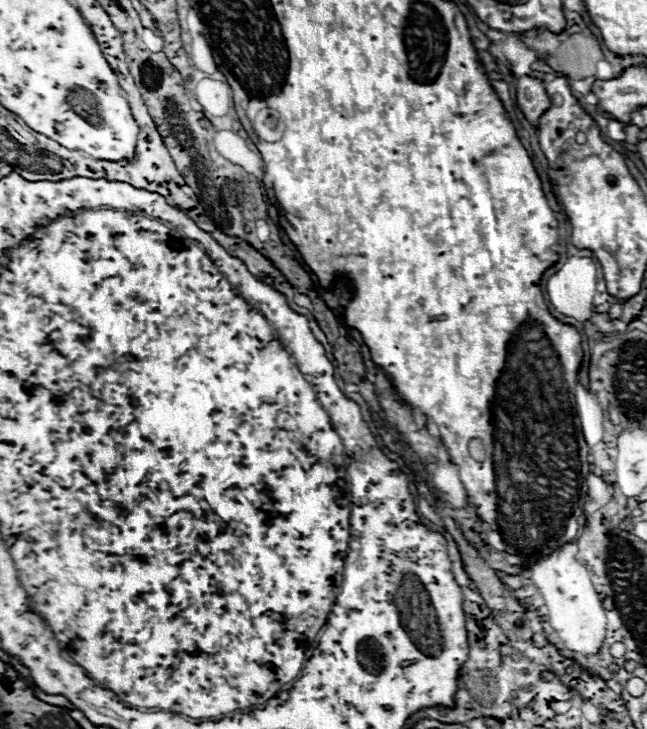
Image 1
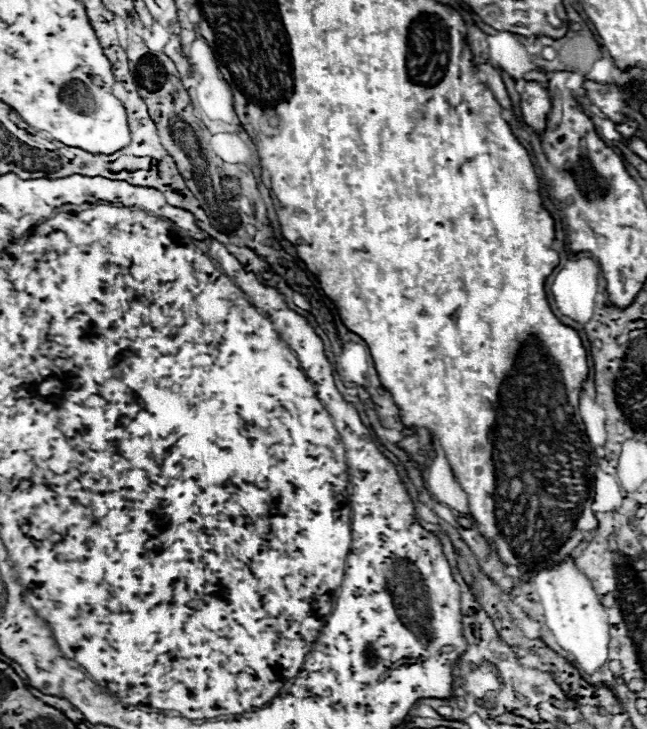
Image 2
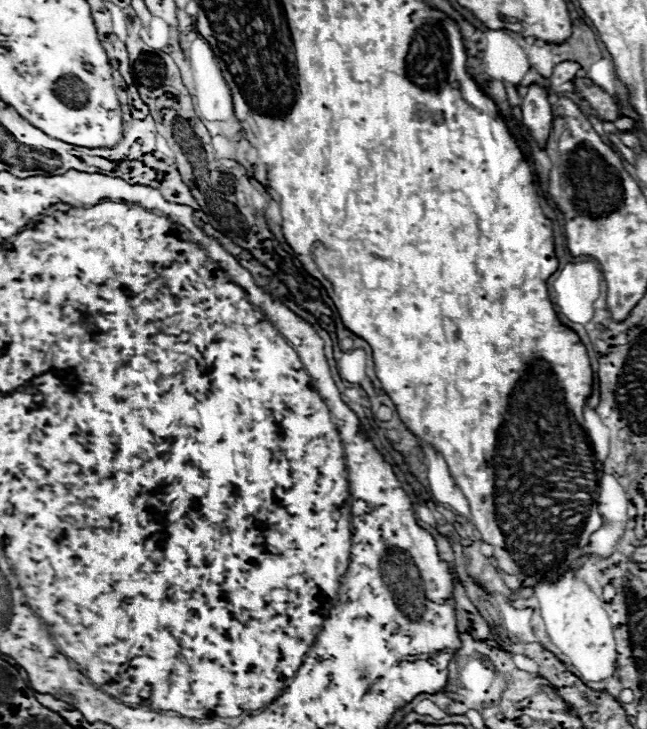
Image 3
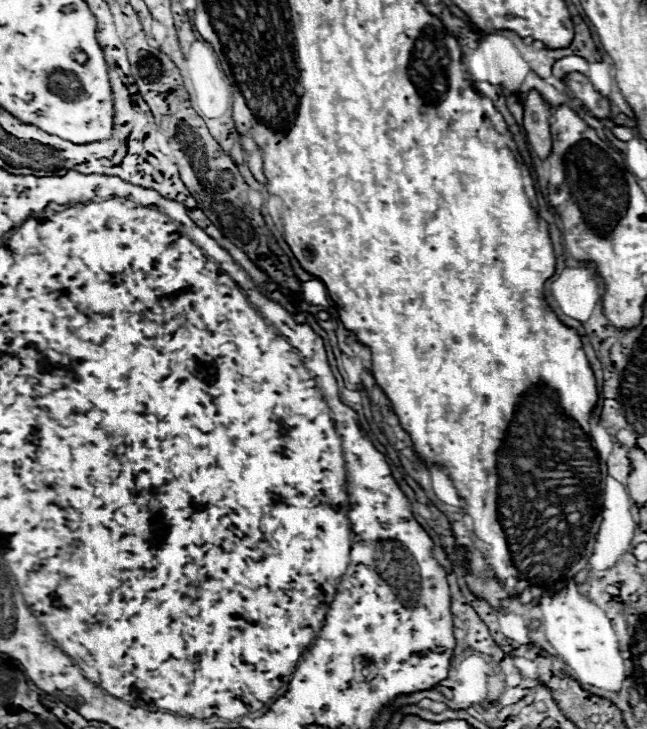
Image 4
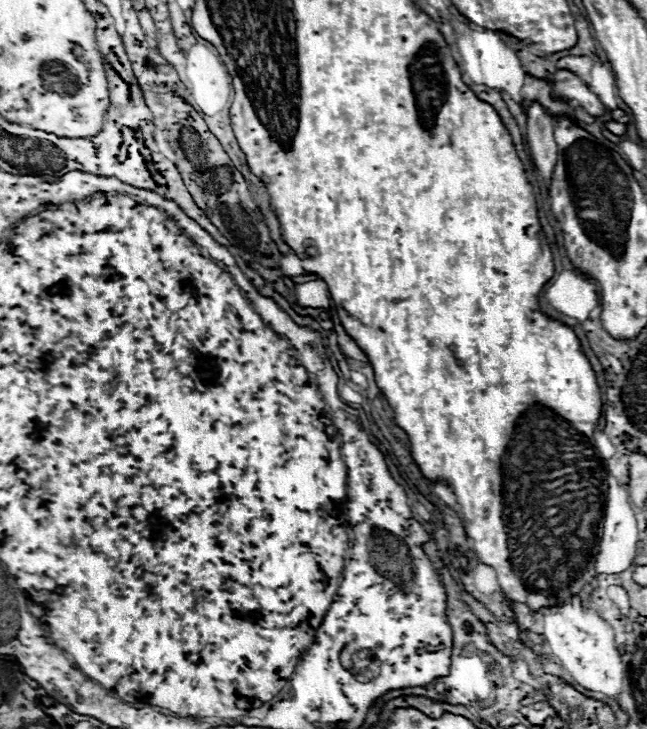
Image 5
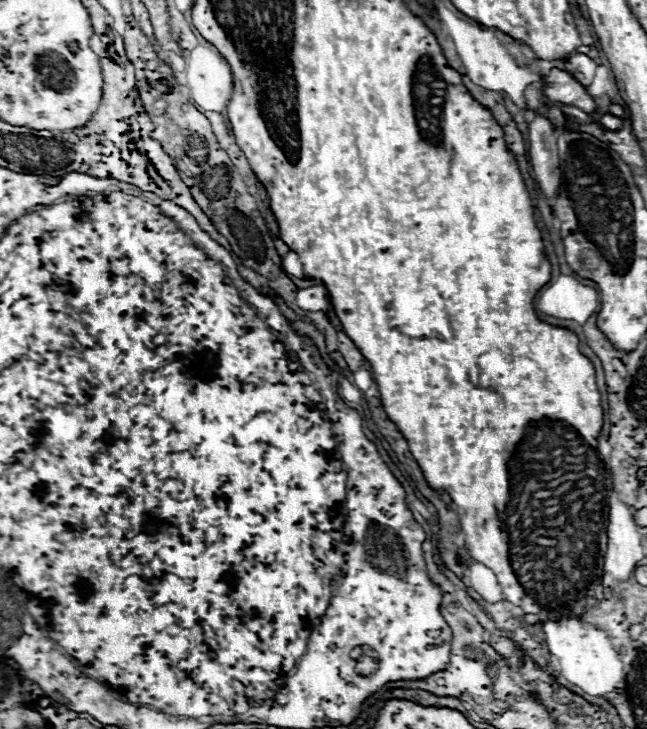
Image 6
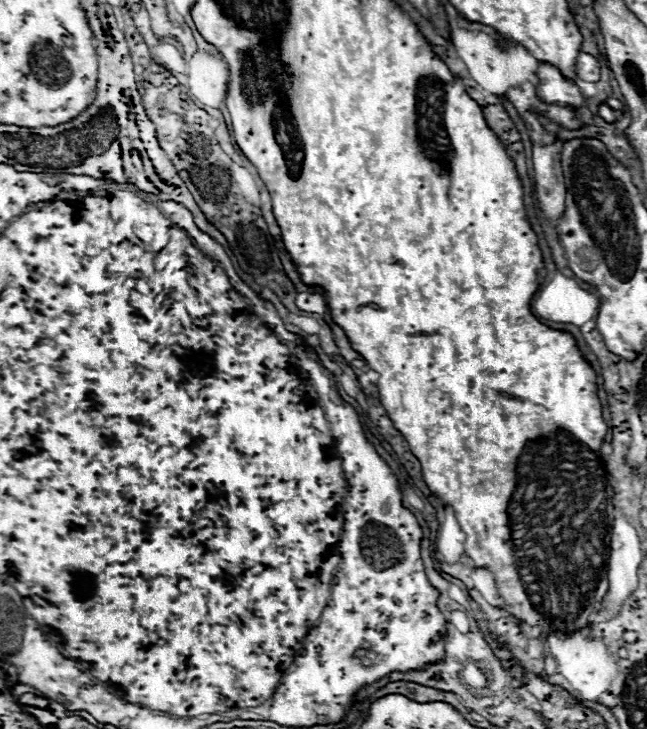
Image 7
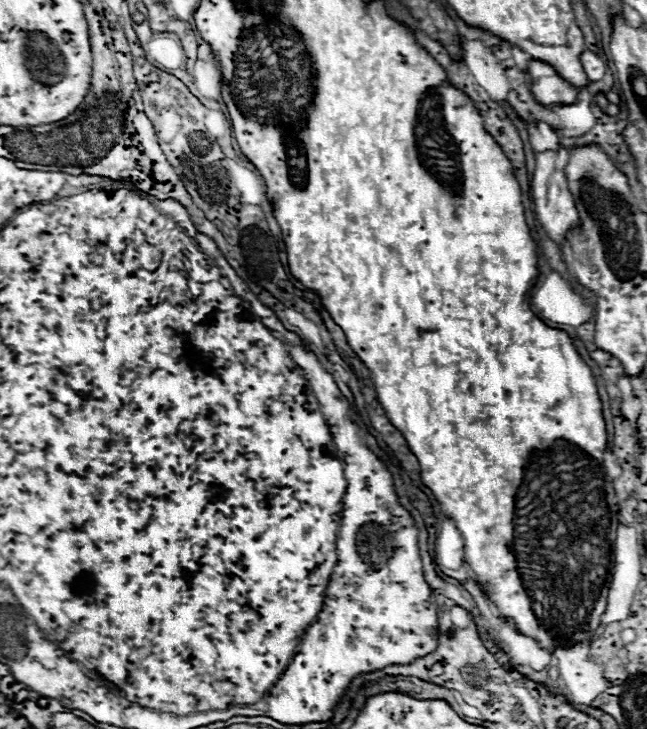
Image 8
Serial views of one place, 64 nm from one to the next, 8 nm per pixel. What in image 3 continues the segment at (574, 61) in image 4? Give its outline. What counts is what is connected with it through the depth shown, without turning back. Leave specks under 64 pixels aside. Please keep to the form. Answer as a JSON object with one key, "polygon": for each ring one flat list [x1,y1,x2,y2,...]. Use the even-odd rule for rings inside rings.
{"polygon":[[560,62,554,66,552,70,552,76,550,76,550,82,568,82,574,78,574,74,580,70,582,66,578,62]]}

